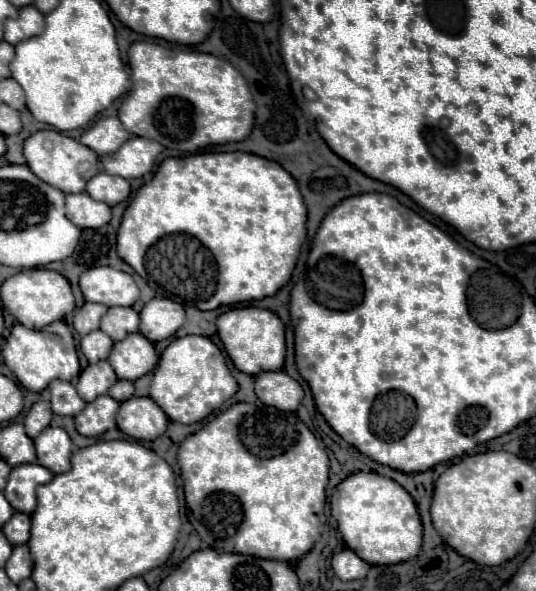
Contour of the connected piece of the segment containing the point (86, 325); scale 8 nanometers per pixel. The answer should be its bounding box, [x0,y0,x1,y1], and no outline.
[74,302,106,336]

